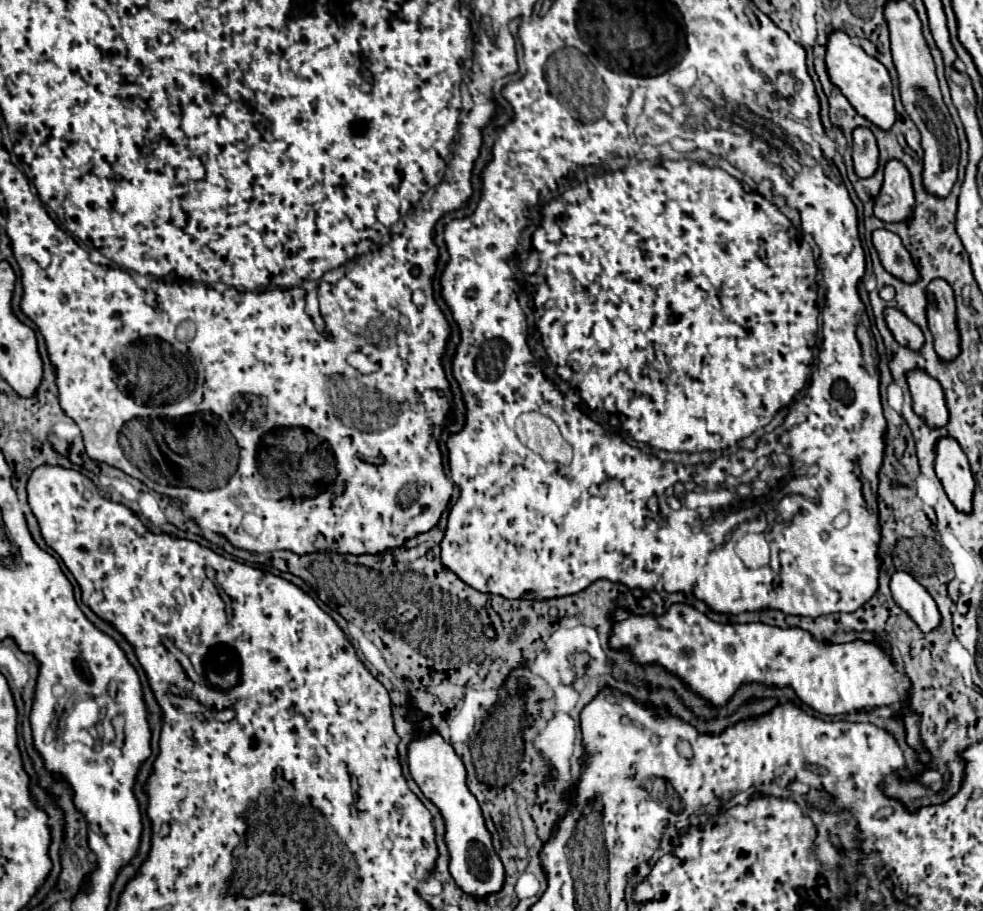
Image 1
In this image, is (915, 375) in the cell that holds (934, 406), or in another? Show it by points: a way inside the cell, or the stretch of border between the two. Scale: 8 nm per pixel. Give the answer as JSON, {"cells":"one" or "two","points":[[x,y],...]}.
{"cells":"one","points":[[922,392]]}

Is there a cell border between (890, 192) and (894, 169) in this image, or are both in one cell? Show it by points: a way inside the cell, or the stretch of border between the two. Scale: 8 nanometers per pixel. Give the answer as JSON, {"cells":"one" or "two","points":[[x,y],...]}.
{"cells":"one","points":[[888,181]]}

